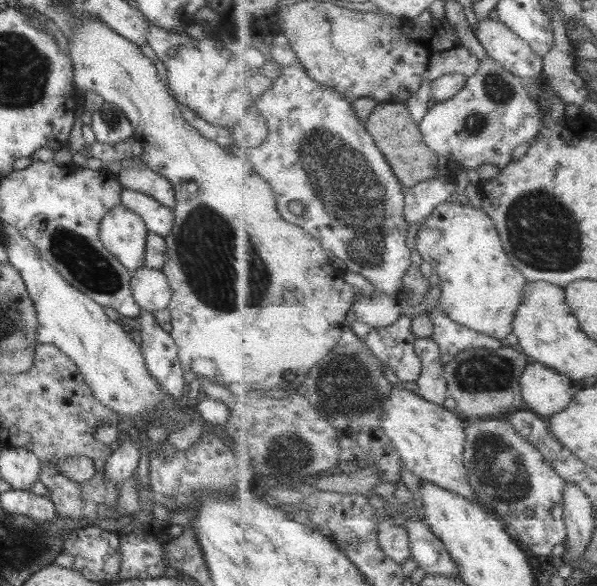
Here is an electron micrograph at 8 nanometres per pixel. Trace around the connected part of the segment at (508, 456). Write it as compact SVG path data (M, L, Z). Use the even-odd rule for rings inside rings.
M472 420L466 431L464 464L478 500L492 509L504 524L513 526L532 553L550 555L554 546L567 540L563 514L568 482L556 472L543 452L511 425L510 420Z

